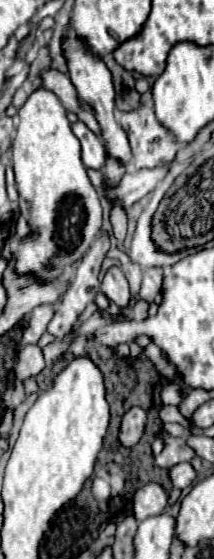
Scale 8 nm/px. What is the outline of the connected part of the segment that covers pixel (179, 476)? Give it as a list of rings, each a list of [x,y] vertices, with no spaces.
[[[177,463],[177,465],[173,465],[173,467],[169,469],[169,477],[171,477],[171,481],[173,481],[173,487],[185,489],[185,487],[191,487],[191,485],[193,485],[197,473],[195,473],[195,469],[191,467],[191,463]]]

